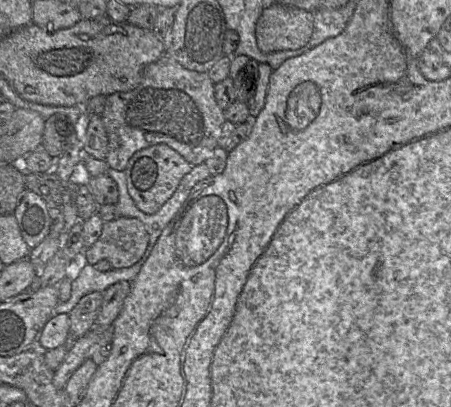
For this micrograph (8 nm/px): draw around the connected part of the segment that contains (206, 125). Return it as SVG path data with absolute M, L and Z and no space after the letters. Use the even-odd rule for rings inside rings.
M164 54L157 61L145 66L141 81L135 89L106 96L101 119L108 136L105 161L109 168L124 171L135 152L161 143L178 152L192 166L204 163L218 147L218 139L226 121L224 110L216 102L214 85L207 72L189 70Z

